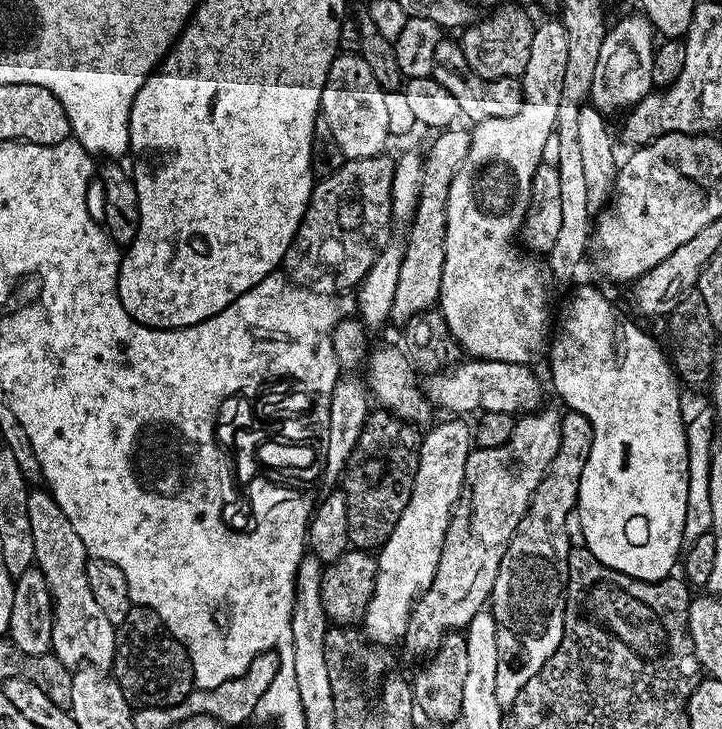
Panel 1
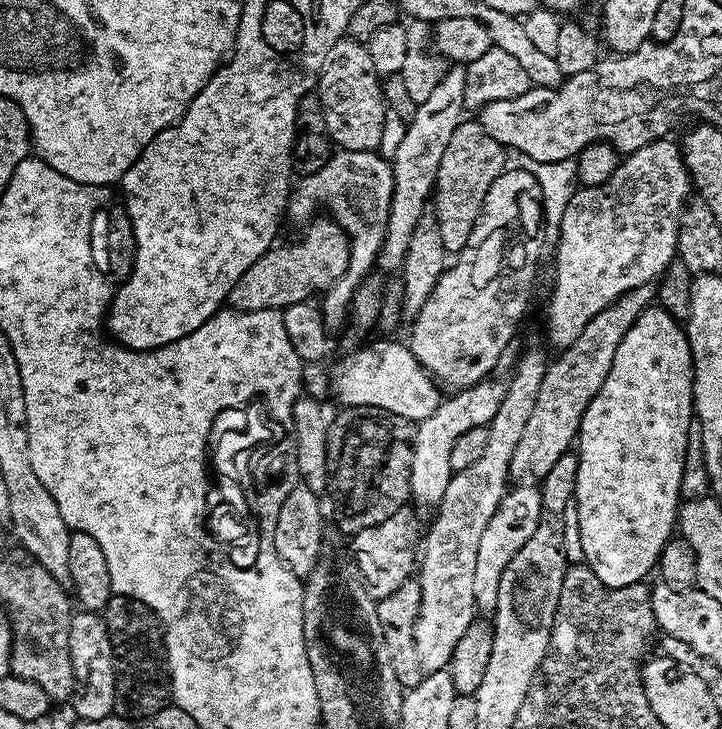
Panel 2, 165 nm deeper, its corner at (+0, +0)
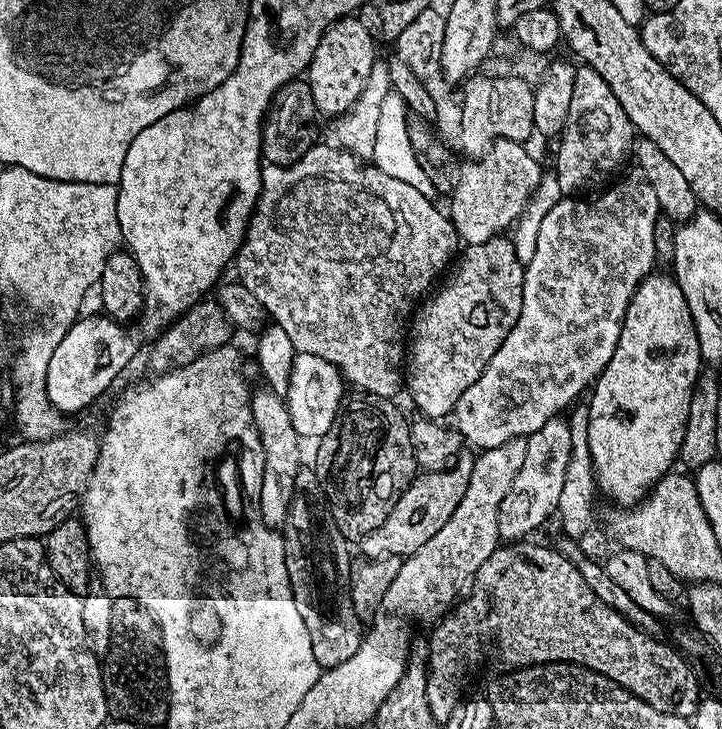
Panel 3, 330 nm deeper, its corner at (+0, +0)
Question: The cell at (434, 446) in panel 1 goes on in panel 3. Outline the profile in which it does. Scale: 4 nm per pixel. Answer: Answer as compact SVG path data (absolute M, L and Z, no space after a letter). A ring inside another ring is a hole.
M643 174L635 175L636 176L628 176L625 180L617 179L607 191L600 194L605 194L605 196L597 195L595 198L592 198L597 198L597 200L588 198L560 199L557 205L546 214L546 218L543 218L541 229L538 232L538 242L535 247L534 258L524 266L522 310L518 314L518 322L514 322L510 334L506 334L506 342L502 342L502 346L498 346L498 350L494 354L494 358L490 358L486 370L482 370L482 374L476 379L474 386L470 386L470 390L466 390L466 392L462 394L461 398L458 399L456 408L453 409L450 415L451 423L458 429L460 435L464 437L469 445L480 444L479 446L483 446L484 448L493 448L494 446L502 446L502 442L510 442L511 440L532 436L534 430L546 426L548 420L559 417L561 413L563 413L560 411L562 411L564 407L567 409L569 406L575 405L577 401L581 399L579 396L582 395L584 391L585 395L585 393L595 385L597 378L606 370L606 366L618 346L618 338L620 337L620 331L624 325L624 315L632 304L636 287L650 275L656 264L654 222L662 215L660 203L648 179L645 178Z

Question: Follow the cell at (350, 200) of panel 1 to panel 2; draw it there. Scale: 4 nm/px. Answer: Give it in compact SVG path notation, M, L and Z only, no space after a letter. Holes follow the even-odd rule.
M313 219L303 229L301 240L269 248L265 256L238 278L227 303L238 312L283 310L291 304L305 303L311 292L327 293L348 271L348 236L335 220L320 219Z

